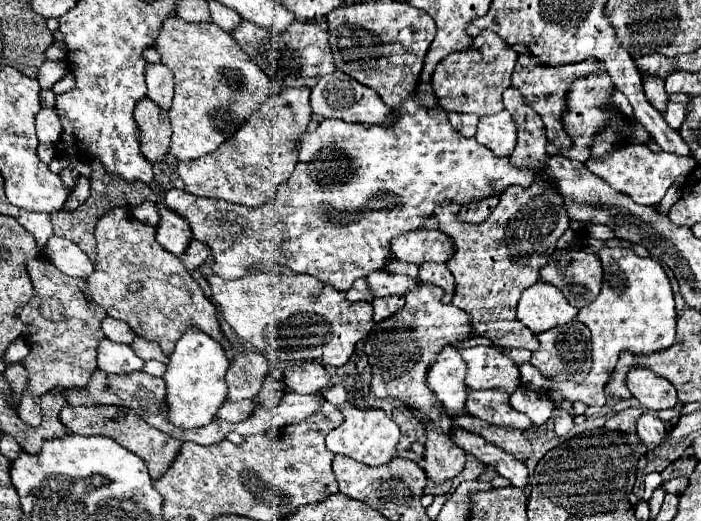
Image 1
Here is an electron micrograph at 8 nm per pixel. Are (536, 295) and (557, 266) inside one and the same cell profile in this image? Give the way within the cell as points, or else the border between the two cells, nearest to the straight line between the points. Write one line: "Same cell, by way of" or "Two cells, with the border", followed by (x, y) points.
Two cells, with the border (539, 280), (560, 289), (568, 303), (579, 310)

